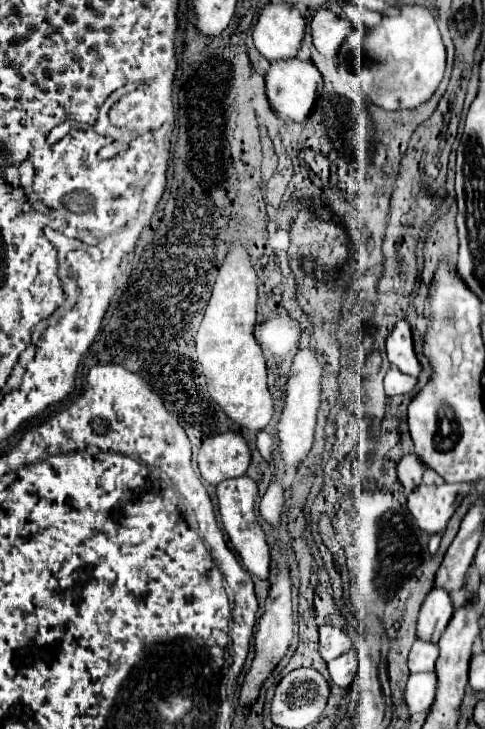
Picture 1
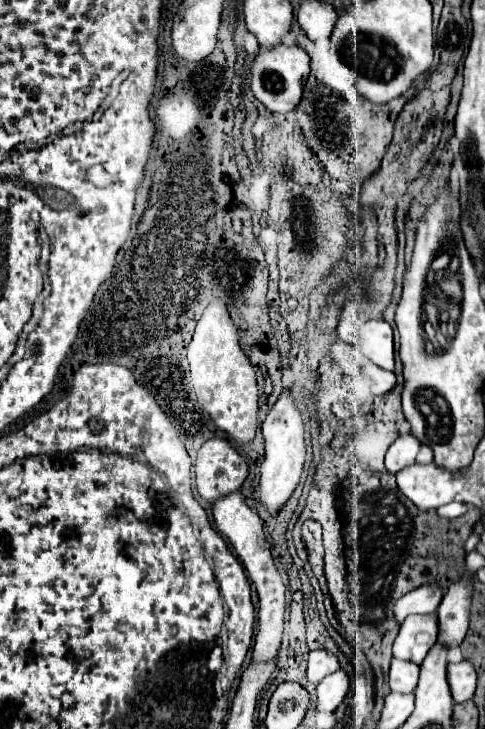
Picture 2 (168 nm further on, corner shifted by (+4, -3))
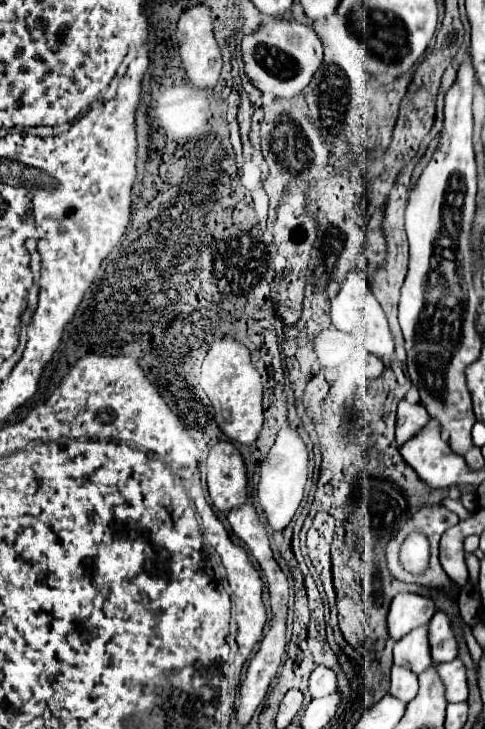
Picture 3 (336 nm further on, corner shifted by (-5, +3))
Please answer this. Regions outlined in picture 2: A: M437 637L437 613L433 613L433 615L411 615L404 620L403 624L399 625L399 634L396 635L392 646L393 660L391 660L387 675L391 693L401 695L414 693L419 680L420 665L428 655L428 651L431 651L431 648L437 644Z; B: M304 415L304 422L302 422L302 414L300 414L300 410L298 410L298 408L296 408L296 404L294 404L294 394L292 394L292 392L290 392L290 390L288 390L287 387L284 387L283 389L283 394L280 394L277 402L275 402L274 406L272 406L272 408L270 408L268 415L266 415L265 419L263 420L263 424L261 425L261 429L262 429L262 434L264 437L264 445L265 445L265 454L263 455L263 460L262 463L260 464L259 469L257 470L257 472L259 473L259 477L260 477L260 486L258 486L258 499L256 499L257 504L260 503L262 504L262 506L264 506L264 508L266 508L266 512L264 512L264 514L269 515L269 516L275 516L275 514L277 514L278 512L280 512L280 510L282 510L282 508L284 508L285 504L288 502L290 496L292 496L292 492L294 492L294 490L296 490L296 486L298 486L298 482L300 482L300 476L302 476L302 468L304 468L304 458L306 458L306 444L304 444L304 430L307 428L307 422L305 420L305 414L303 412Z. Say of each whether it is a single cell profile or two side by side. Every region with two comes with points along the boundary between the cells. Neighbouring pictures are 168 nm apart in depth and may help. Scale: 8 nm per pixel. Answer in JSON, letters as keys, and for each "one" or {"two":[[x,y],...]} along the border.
{"A":{"two":[[393,658],[407,659],[419,665]]},"B":"one"}

